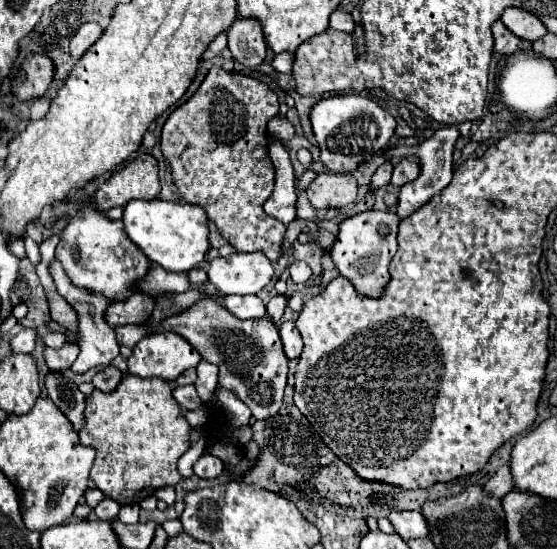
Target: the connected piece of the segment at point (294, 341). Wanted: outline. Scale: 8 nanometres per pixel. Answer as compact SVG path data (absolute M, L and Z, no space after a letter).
M284 321L280 325L280 337L282 337L282 343L284 343L284 353L288 359L298 359L300 353L302 353L302 339L300 339L300 333L296 329L296 323L294 321Z

